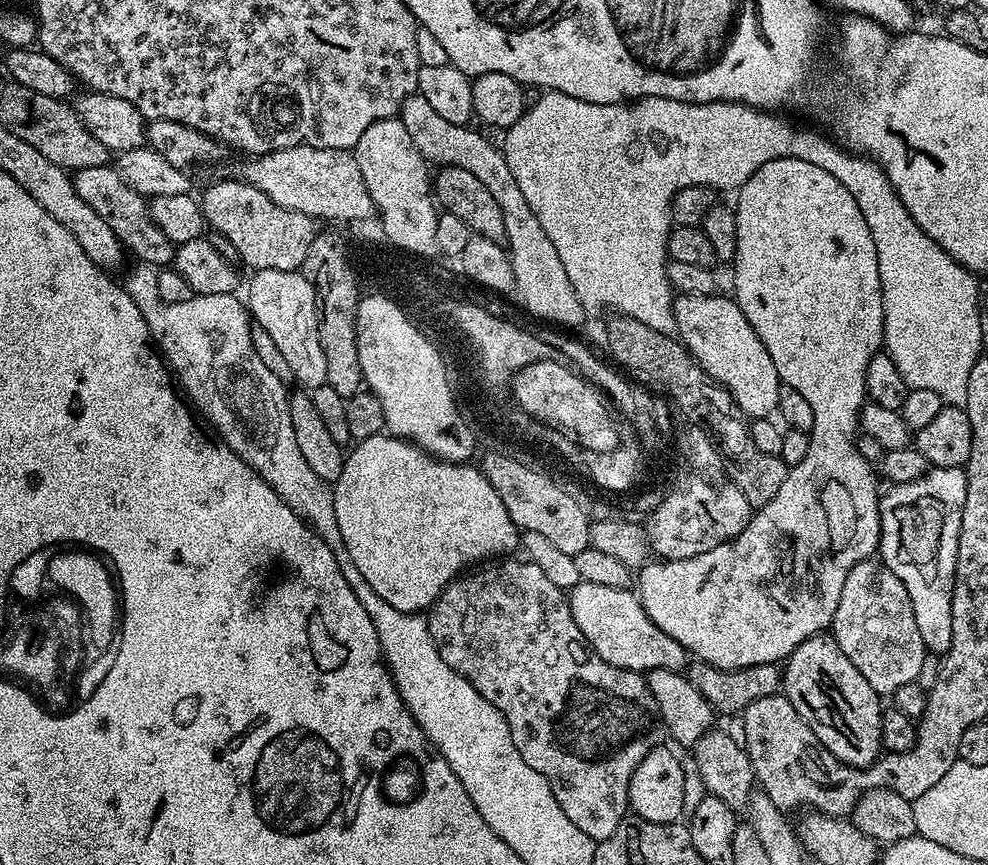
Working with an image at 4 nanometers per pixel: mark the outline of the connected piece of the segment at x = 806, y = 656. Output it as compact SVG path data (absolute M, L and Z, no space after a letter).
M821 634L812 636L806 642L802 642L802 646L798 646L790 653L788 659L785 660L782 668L782 692L789 702L798 710L799 716L806 722L817 739L817 743L823 745L824 748L830 750L834 754L834 758L838 758L843 764L849 764L850 767L857 770L869 768L882 752L882 700L881 693L874 690L874 686L870 686L870 682L866 682L866 678L862 678L862 670L858 670L858 666L854 666L854 662L850 662L850 658L846 658L846 654L842 654L842 646L838 646L838 642L830 634Z

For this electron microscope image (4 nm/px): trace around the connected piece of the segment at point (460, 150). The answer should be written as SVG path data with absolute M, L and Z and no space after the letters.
M418 94L406 98L398 118L429 165L462 166L462 170L470 170L470 174L494 194L494 202L498 202L504 215L504 240L514 270L514 292L520 295L525 310L552 324L582 323L585 305L576 296L570 274L566 274L566 266L562 266L562 258L558 258L558 250L554 250L554 242L550 242L546 230L542 230L542 222L538 222L534 210L530 210L530 202L526 202L518 182L514 182L514 174L510 174L510 166L506 166L503 151L497 145L495 148L482 133L475 132L472 126L455 124L440 117L430 102Z

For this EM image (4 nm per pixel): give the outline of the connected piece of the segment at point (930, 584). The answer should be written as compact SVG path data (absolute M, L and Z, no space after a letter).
M929 467L922 478L889 487L880 498L880 547L879 559L906 586L910 594L910 606L914 606L914 618L918 622L918 634L922 634L925 649L932 654L950 650L952 637L952 595L956 577L958 534L962 526L962 506L966 506L966 478L964 468Z

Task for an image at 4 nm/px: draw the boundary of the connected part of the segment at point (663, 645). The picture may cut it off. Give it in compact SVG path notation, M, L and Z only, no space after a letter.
M581 580L567 593L568 605L582 630L584 643L598 653L610 666L624 672L647 674L654 670L681 671L689 663L690 653L674 642L666 630L658 630L646 614L639 595L627 588L597 586L595 582Z

